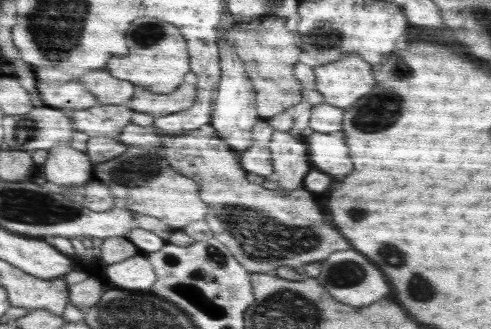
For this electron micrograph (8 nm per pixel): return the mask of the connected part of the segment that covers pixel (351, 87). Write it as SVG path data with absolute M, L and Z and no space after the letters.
M344 56L338 62L316 66L314 72L324 102L338 108L350 108L374 88L372 68L360 56Z

